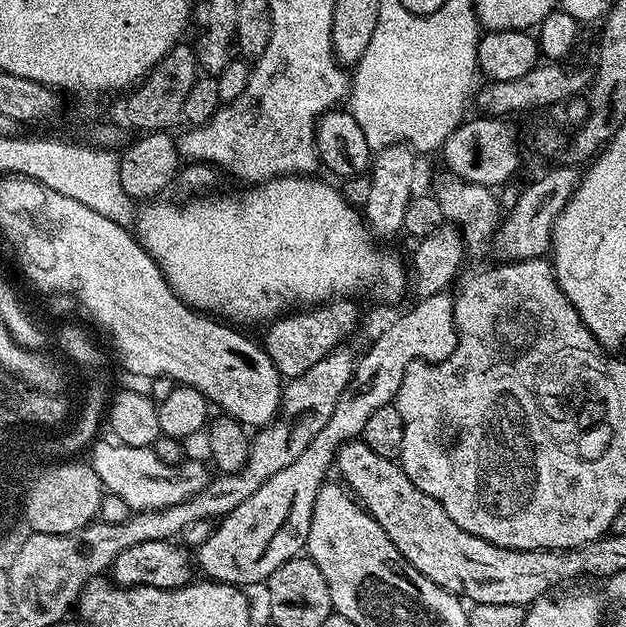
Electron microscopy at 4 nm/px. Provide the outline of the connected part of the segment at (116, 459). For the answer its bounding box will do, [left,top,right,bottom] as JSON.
[88,437,210,512]

